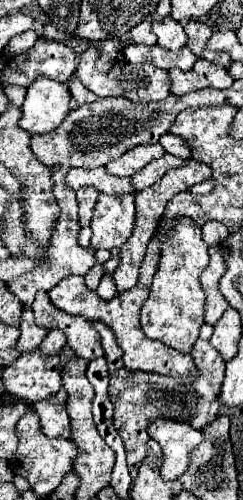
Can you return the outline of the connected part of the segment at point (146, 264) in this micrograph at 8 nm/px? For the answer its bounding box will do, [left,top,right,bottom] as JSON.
[49,239,199,385]

